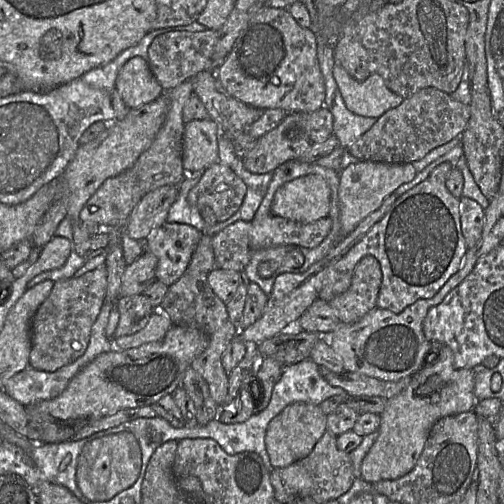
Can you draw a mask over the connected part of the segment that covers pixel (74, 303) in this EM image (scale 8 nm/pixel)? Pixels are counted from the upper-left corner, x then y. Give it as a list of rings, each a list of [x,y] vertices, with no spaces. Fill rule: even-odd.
[[[100,266],[79,277],[60,279],[54,283],[50,295],[39,306],[31,322],[31,351],[29,365],[47,372],[56,371],[79,358],[86,350],[92,325],[94,324],[107,291],[108,273],[106,266]]]

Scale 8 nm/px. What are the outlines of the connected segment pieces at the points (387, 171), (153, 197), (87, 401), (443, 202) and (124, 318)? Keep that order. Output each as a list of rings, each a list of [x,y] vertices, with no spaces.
[[[357,160],[343,168],[339,173],[338,188],[341,237],[350,234],[360,222],[377,210],[390,194],[402,184],[412,181],[416,174],[417,171],[412,163],[389,164]]]
[[[166,185],[145,195],[132,210],[125,227],[127,234],[144,241],[153,229],[167,222],[170,207],[176,201],[179,185]]]
[[[172,325],[158,341],[101,353],[70,380],[58,397],[26,406],[30,426],[39,433],[40,443],[61,443],[72,440],[83,427],[121,409],[153,405],[182,386],[185,370],[208,343],[208,336],[201,330]]]
[[[449,162],[439,165],[427,179],[400,196],[382,219],[330,267],[318,294],[318,299],[329,302],[347,291],[357,264],[366,256],[376,258],[382,271],[377,308],[400,313],[417,300],[432,298],[437,294],[449,278],[460,269],[468,250],[461,229],[460,198],[455,198],[446,187],[446,179],[453,168],[454,166]]]
[[[143,294],[119,297],[115,303],[115,308],[118,309],[120,318],[111,338],[113,340],[141,330],[156,310]]]

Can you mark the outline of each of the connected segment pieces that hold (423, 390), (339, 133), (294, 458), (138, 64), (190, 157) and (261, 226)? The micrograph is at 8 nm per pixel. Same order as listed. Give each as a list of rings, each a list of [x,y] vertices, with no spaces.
[[[448,346],[440,349],[435,363],[424,366],[412,375],[410,384],[398,395],[387,399],[381,413],[379,436],[361,463],[361,478],[369,483],[396,480],[415,467],[432,426],[439,419],[472,411],[477,402],[474,395],[474,369],[457,369]]]
[[[339,89],[335,92],[331,107],[333,115],[333,135],[339,140],[340,146],[347,149],[352,146],[365,132],[367,132],[377,119],[354,114],[345,105]]]
[[[296,402],[286,406],[268,424],[265,445],[272,468],[284,468],[308,456],[327,431],[327,415],[319,405]]]
[[[133,57],[124,64],[117,75],[114,90],[131,109],[152,102],[165,92],[148,62],[141,57]]]
[[[211,118],[185,124],[182,163],[187,173],[201,173],[219,158],[220,127]]]
[[[274,215],[259,220],[236,221],[212,236],[215,266],[220,269],[243,272],[254,251],[282,245],[314,248],[326,238],[331,227],[332,220],[329,216],[312,223],[301,223]]]

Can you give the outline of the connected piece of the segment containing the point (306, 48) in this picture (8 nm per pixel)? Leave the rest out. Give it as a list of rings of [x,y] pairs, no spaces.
[[[265,5],[240,33],[216,76],[231,96],[261,110],[280,108],[286,113],[311,113],[324,105],[325,81],[317,58],[316,34],[301,27],[286,8]]]

